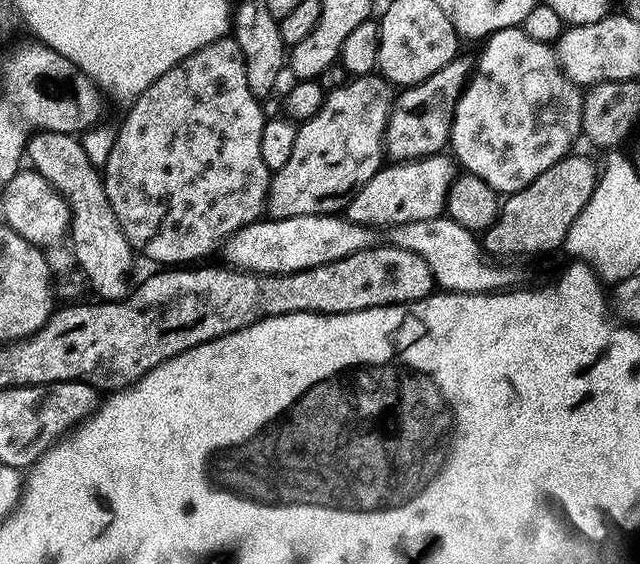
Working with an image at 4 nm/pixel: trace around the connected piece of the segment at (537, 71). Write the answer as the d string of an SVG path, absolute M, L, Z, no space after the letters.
M520 26L494 32L482 46L478 62L475 61L471 77L455 104L448 144L455 161L463 165L469 175L487 182L498 195L507 196L530 185L544 170L567 155L570 140L562 134L562 126L568 82L553 49L528 38Z

